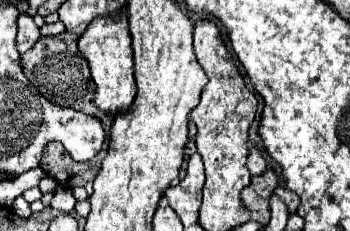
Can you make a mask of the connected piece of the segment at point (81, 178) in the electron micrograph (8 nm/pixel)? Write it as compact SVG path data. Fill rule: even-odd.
M47 145L41 159L41 169L55 177L63 187L79 187L85 185L89 179L89 165L77 163L71 157L63 157L63 145Z

